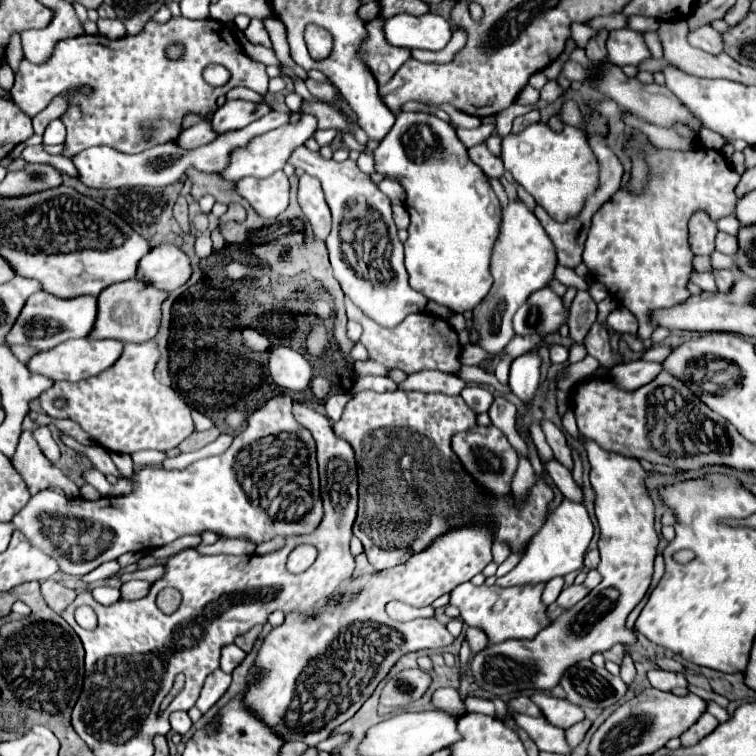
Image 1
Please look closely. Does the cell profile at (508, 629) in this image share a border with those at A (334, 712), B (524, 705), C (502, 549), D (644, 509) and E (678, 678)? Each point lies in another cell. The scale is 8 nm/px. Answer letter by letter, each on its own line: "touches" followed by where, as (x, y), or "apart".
A: touches (457, 584)
B: apart
C: apart
D: touches (522, 639)
E: apart

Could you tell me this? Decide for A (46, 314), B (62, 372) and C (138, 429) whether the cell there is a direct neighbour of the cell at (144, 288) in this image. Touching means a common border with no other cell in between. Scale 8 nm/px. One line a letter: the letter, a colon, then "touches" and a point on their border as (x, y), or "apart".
A: touches (96, 317)
B: touches (107, 338)
C: touches (140, 341)

